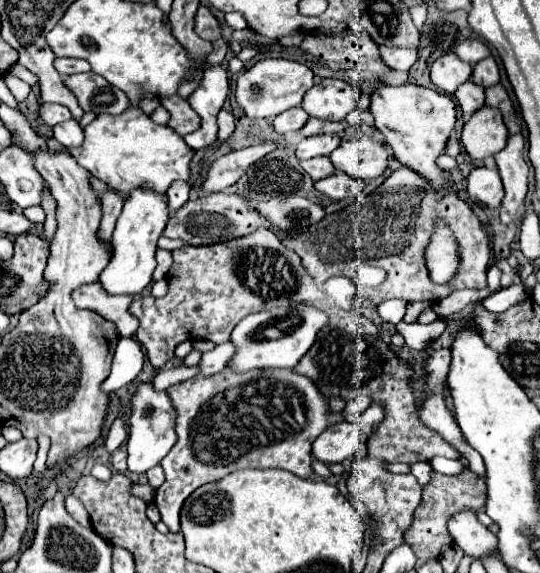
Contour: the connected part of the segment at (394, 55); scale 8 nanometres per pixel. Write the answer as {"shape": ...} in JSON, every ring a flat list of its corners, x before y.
{"shape":[[381,46,381,60,397,72,407,72,415,60,417,52,415,50,405,50,405,48,391,48,391,46]]}

